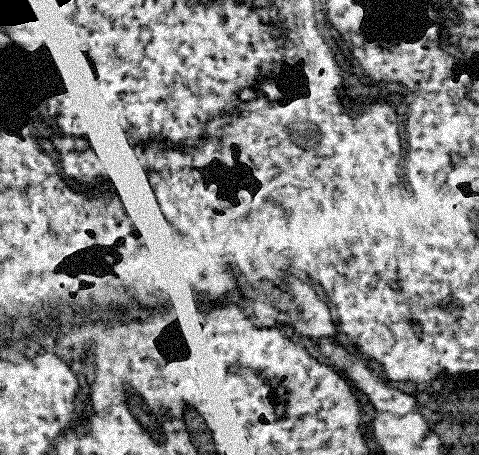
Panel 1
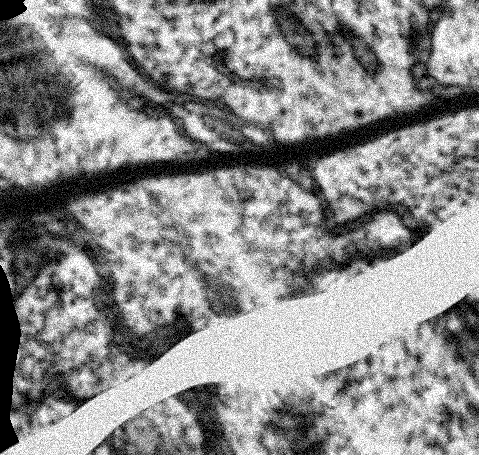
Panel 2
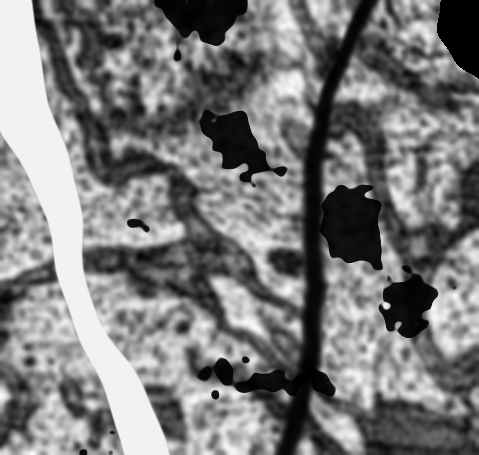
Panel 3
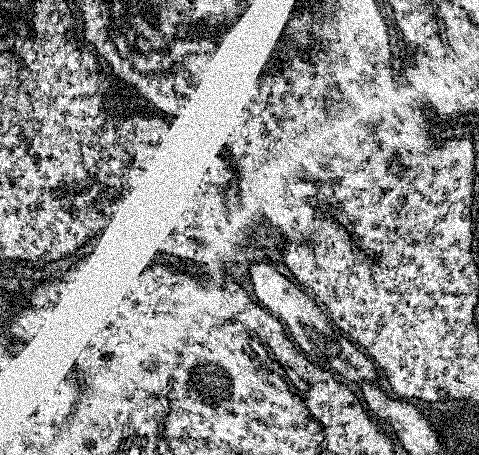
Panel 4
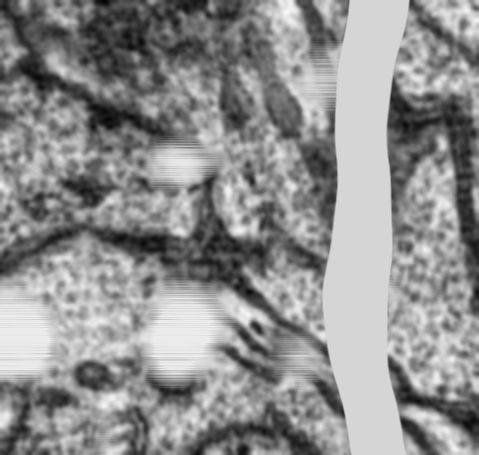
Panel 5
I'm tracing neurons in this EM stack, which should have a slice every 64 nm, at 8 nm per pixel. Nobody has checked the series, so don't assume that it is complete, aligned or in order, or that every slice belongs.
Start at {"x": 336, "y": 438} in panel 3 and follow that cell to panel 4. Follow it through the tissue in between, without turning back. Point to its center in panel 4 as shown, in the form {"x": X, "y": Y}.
{"x": 414, "y": 432}

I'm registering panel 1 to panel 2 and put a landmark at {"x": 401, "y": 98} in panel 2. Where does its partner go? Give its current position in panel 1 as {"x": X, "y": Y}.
{"x": 97, "y": 345}

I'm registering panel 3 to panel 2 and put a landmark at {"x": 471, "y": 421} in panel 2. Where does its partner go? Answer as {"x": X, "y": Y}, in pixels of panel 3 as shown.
{"x": 90, "y": 33}

